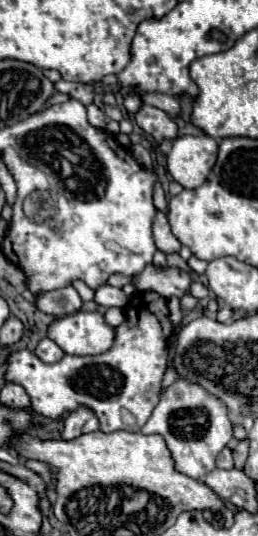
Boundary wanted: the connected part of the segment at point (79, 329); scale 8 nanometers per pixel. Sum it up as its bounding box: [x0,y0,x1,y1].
[47,311,115,355]

